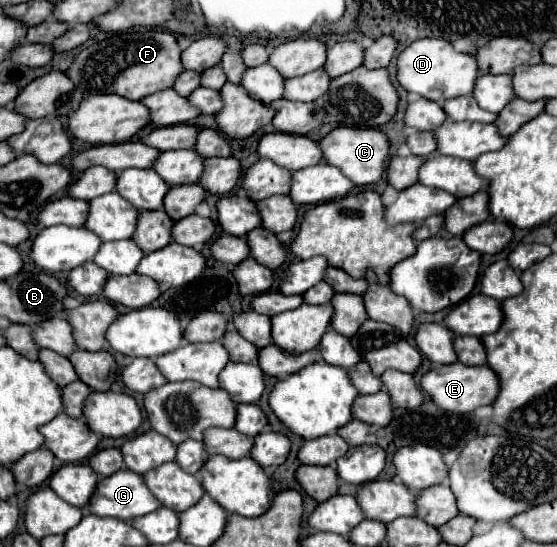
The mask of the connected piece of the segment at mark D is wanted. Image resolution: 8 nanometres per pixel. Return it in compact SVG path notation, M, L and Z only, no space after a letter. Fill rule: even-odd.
M416 39L396 57L396 81L406 91L418 93L440 105L444 99L470 95L476 77L478 67L474 55L454 51L454 47L444 39Z

